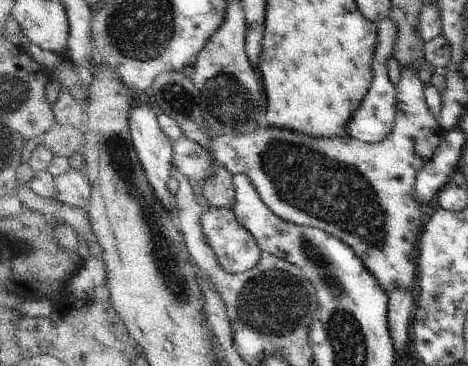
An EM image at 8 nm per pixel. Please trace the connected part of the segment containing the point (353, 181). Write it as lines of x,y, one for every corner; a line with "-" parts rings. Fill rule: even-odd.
404,67
403,80
398,86
399,112
394,133
382,143
373,144
347,136
321,139
310,134
279,129
265,123
260,129
246,135
219,136
214,139
214,153
234,175
249,175
260,195
269,207
283,217
298,225
314,226
345,241
368,269
377,277
381,286
388,292
409,290
415,279
415,239
421,229
423,209
416,201
414,186
417,173
429,163
429,159
441,145
441,137
446,130
431,113
424,97
424,84
415,70

